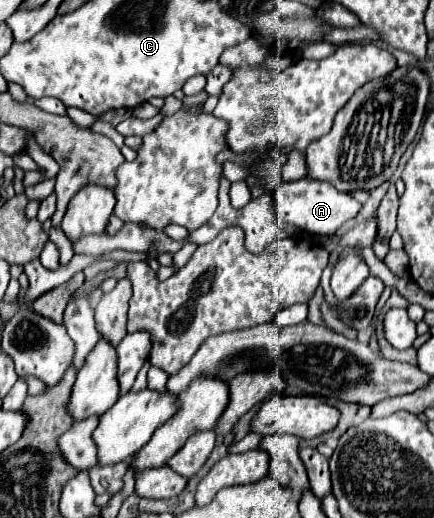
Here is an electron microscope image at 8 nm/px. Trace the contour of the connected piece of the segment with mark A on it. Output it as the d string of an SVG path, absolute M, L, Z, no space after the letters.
M310 177L278 185L272 193L272 199L274 199L276 215L282 221L296 225L296 227L300 227L308 233L314 233L314 235L334 235L336 229L340 225L344 225L348 219L352 219L362 207L348 193L336 191L328 181L316 181L316 179L310 179Z

